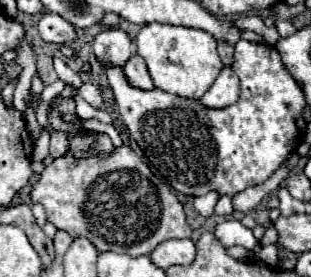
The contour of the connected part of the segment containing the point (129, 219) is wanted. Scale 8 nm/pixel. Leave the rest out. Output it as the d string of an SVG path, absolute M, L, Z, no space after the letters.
M128 145L114 149L114 153L104 159L84 157L76 163L68 153L60 159L54 159L54 163L44 167L38 181L32 185L30 197L32 203L40 203L46 209L46 219L56 229L64 229L72 237L90 239L98 253L116 251L126 253L130 257L140 257L150 255L156 249L156 245L160 245L166 239L186 239L192 235L192 229L186 223L184 207L178 201L178 197L162 179L152 175L150 167Z

